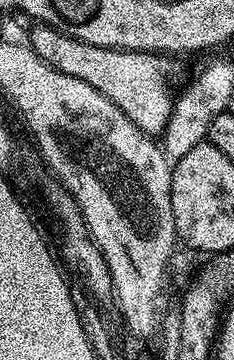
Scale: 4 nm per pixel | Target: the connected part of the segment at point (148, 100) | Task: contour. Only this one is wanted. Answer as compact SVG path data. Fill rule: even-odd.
M36 23L29 45L49 66L89 82L93 90L101 90L109 102L113 102L143 132L155 138L167 128L173 111L171 92L171 64L166 55L157 52L126 52L120 48L102 48L89 42L81 42L64 32L58 32L47 24Z

